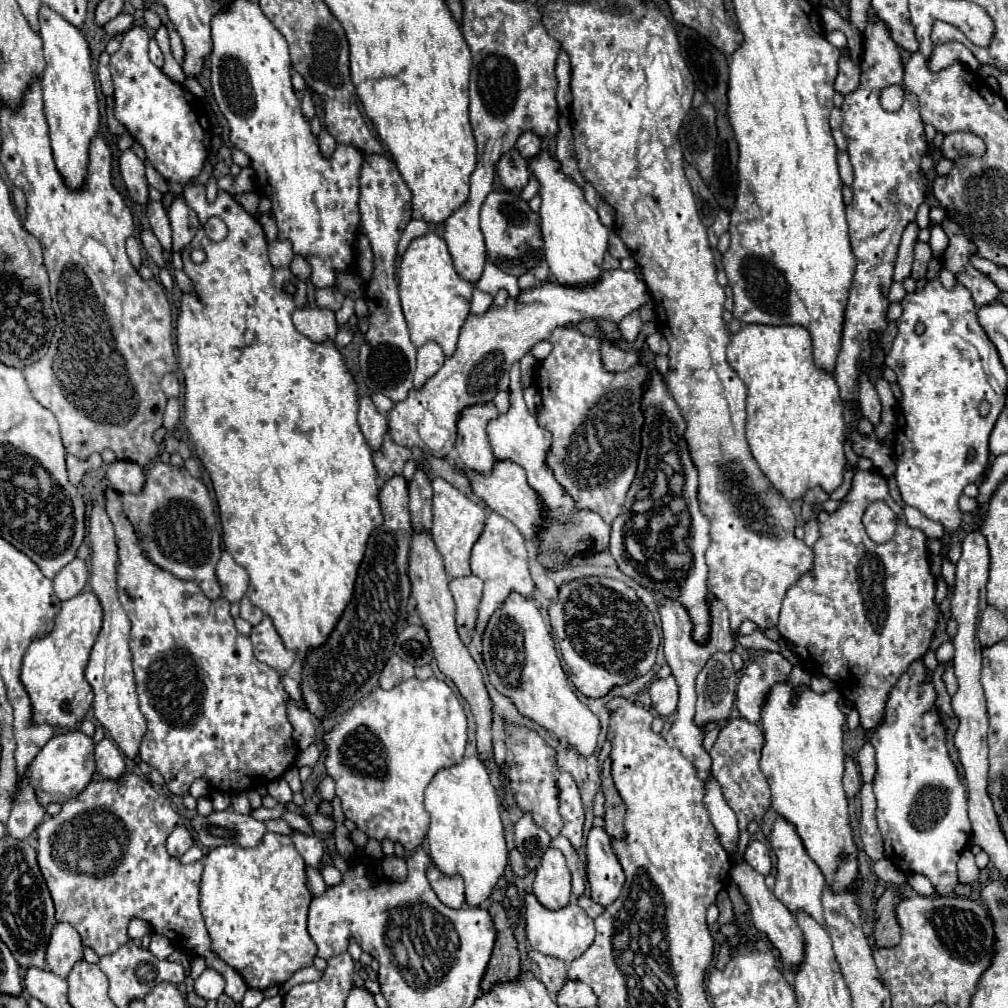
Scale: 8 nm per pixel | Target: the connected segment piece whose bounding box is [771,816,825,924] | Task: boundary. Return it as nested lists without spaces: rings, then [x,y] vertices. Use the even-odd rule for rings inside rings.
[[[777,818],[773,824],[773,832],[771,832],[771,848],[777,856],[777,876],[775,876],[775,888],[773,894],[795,914],[797,910],[807,912],[809,916],[813,916],[819,924],[823,924],[823,906],[821,906],[821,892],[825,886],[825,876],[819,870],[819,866],[811,860],[811,856],[807,854],[795,826],[791,822],[785,822],[785,818]]]

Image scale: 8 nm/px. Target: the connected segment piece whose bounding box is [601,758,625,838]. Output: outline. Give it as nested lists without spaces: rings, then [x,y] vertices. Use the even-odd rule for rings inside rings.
[[[607,758],[601,766],[601,778],[603,778],[603,794],[605,794],[605,830],[611,838],[623,838],[623,818],[625,818],[625,804],[621,796],[615,790],[613,778],[611,778],[611,760]]]

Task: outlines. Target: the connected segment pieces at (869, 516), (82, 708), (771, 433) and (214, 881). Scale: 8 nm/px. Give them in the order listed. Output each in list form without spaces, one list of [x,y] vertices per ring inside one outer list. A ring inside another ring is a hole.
[[[873,502],[863,514],[863,526],[875,544],[885,544],[895,536],[897,516],[885,502]]]
[[[93,592],[79,594],[71,600],[61,602],[61,610],[55,616],[55,628],[49,634],[35,638],[21,666],[21,684],[25,686],[31,700],[31,724],[49,724],[61,728],[75,728],[93,704],[93,690],[85,680],[85,666],[91,648],[101,630],[103,608]]]
[[[745,324],[727,346],[727,360],[747,384],[747,442],[763,474],[787,500],[801,498],[809,488],[821,486],[833,492],[843,482],[845,470],[845,420],[843,400],[835,376],[813,364],[811,334],[803,326]]]
[[[265,832],[259,846],[217,846],[207,854],[201,878],[201,912],[213,940],[213,952],[233,966],[249,988],[265,990],[271,984],[283,984],[299,968],[313,966],[317,946],[307,932],[307,910],[313,894],[305,882],[305,862],[285,834]]]

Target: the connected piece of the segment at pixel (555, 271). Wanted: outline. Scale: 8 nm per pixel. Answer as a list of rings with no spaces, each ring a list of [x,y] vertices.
[[[541,150],[535,158],[529,160],[529,168],[539,182],[541,196],[541,234],[543,234],[543,250],[551,274],[559,284],[587,284],[597,282],[601,276],[601,262],[607,250],[607,238],[611,228],[607,228],[597,212],[587,204],[581,186],[573,182],[573,178],[565,176],[561,170],[561,162],[547,150]]]

